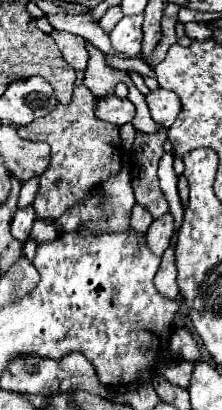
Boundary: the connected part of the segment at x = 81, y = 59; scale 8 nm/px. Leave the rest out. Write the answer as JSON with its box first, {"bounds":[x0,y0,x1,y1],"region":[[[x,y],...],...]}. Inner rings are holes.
{"bounds":[51,31,89,71],"region":[[[53,31],[51,37],[55,39],[57,47],[61,47],[61,53],[65,55],[65,61],[75,69],[75,71],[85,71],[89,53],[85,49],[85,39],[67,31]]]}

